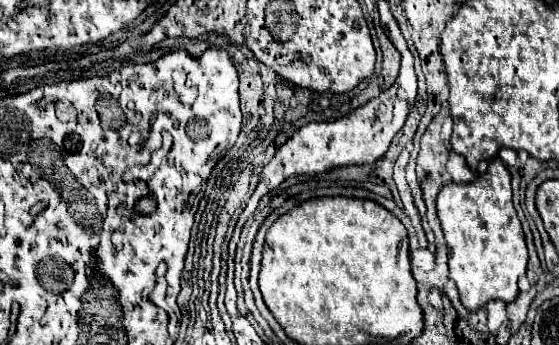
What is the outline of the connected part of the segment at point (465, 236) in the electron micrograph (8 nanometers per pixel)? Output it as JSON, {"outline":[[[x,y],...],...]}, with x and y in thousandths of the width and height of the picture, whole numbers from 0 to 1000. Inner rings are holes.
{"outline":[[[882,458],[864,493],[864,504],[846,528],[796,533],[782,568],[782,626],[789,638],[789,661],[803,719],[803,806],[818,823],[828,887],[835,899],[853,899],[875,870],[921,870],[928,846],[925,812],[943,783],[943,713],[932,643],[914,586],[914,504],[896,470],[896,458]]]}

